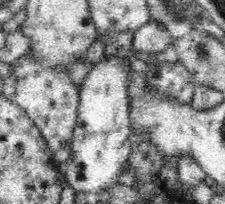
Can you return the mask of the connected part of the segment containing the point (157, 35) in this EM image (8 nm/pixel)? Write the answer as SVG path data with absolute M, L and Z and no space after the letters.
M151 20L133 32L132 51L156 55L170 47L173 40L167 27Z

